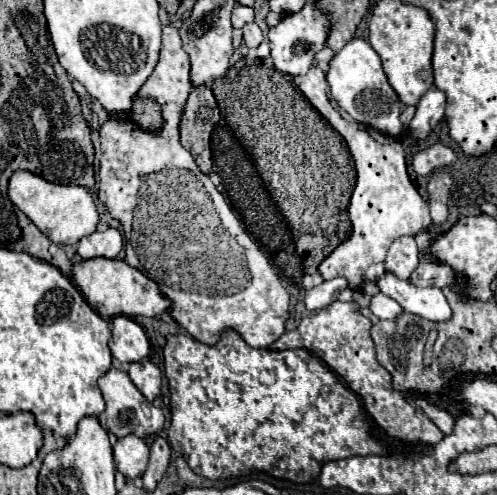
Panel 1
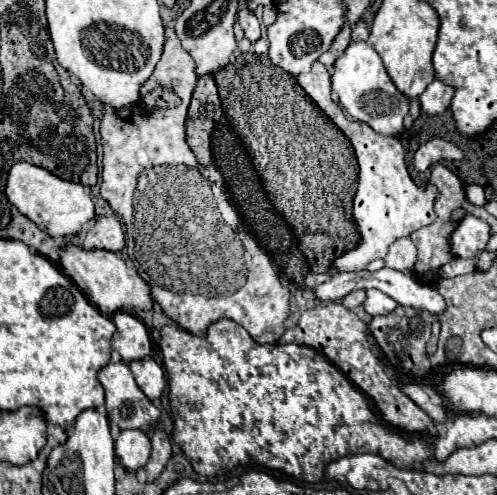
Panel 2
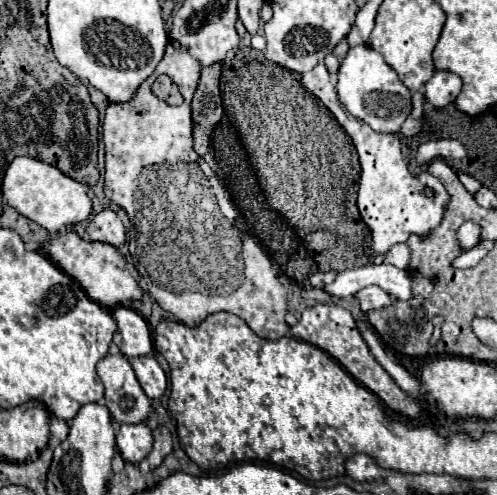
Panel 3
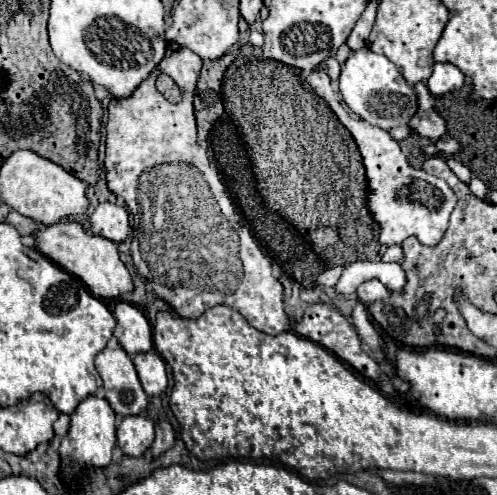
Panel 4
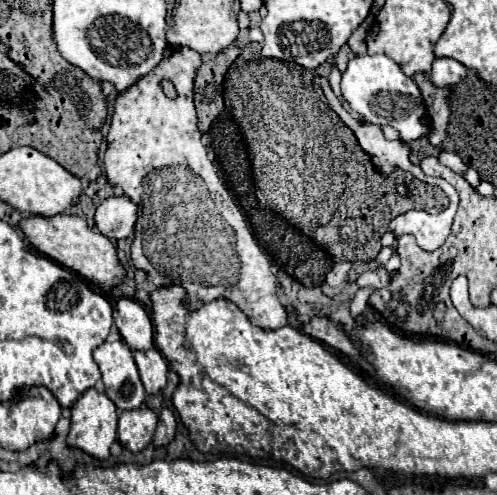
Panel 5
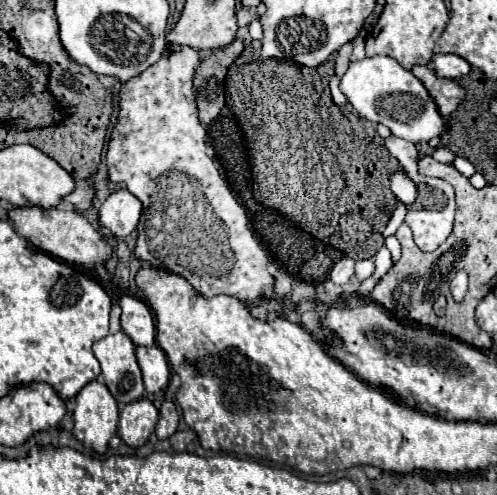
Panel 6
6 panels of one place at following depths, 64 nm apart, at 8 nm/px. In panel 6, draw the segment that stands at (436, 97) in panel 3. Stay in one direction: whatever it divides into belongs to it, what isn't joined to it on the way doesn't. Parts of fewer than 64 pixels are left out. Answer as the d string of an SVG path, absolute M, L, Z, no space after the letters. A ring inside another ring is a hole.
M434 54L432 68L438 78L446 80L458 80L462 74L470 72L470 64L466 60L460 60L460 56L452 54Z

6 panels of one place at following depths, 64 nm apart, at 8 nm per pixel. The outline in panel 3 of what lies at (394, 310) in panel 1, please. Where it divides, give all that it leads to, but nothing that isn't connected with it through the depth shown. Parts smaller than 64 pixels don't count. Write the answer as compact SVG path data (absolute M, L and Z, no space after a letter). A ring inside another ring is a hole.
M376 286L362 288L362 290L356 294L356 298L358 298L358 302L360 302L362 312L382 310L382 308L388 308L388 306L392 304L392 298L390 298L386 292L380 292L380 288L376 288Z

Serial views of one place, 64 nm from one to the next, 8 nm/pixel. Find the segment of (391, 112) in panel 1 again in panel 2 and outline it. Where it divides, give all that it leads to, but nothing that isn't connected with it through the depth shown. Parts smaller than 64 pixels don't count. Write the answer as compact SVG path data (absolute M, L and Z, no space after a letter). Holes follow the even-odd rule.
M352 42L334 62L332 90L338 94L340 106L354 120L366 122L374 132L382 136L398 136L402 132L402 120L408 114L410 100L392 84L378 52L366 42Z

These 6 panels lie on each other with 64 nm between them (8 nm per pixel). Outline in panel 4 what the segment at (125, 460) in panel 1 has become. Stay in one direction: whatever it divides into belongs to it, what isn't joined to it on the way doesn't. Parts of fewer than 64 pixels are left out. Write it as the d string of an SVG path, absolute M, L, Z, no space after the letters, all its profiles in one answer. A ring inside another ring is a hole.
M128 416L118 426L118 446L126 456L142 456L154 442L154 424L144 416Z

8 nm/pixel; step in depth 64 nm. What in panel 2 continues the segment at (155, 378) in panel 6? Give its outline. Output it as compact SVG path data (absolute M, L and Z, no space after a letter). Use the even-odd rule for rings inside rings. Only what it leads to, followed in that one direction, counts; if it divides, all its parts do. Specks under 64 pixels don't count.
M148 356L144 360L134 360L130 362L130 370L132 370L132 376L136 380L136 384L140 386L140 390L150 398L160 398L164 386L166 386L166 380L164 380L164 372L162 368Z

